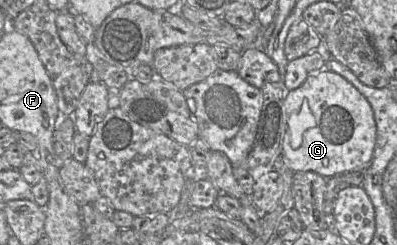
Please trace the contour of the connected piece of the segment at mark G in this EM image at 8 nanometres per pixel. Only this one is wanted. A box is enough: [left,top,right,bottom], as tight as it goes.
[283,69,376,177]

